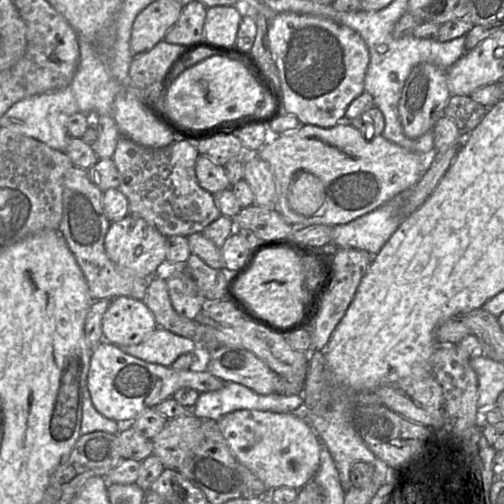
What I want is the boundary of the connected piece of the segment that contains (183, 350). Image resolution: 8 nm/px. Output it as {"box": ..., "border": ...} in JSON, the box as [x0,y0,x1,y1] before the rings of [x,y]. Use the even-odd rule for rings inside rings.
{"box":[120,327,196,367],"border":[[[157,327],[142,343],[120,348],[146,362],[170,367],[182,354],[193,353],[196,346],[192,339]]]}

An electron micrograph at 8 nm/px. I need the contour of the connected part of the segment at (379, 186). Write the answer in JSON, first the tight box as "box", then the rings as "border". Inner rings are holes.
{"box":[254,121,421,227],"border":[[[345,121],[330,128],[300,124],[297,131],[271,136],[254,154],[269,165],[274,175],[279,197],[278,211],[297,227],[349,223],[412,188],[421,176],[421,154],[408,151],[383,135],[366,140],[358,129]],[[298,170],[314,174],[325,188],[325,202],[313,216],[296,213],[288,203],[291,178]]]}

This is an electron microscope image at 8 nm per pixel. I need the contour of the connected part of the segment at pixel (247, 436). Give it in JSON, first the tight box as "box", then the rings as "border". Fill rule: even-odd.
{"box":[218,409,323,489],"border":[[[241,409],[225,414],[218,425],[236,459],[269,489],[304,487],[315,476],[323,443],[300,413]]]}

